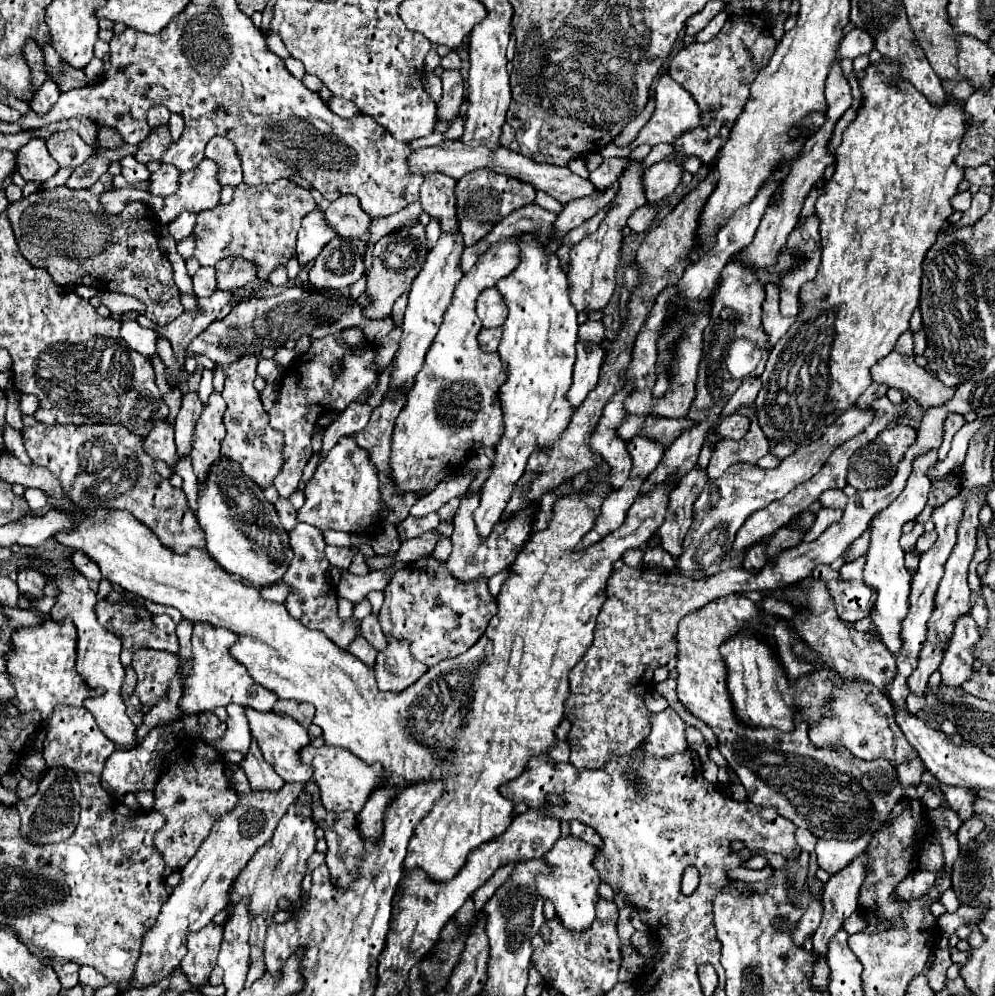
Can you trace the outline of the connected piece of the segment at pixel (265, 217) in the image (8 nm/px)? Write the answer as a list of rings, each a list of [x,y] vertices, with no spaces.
[[[278,179],[268,187],[238,185],[234,199],[226,205],[218,203],[214,209],[198,213],[194,235],[198,237],[194,257],[200,265],[216,265],[222,257],[242,255],[256,263],[258,277],[268,279],[270,271],[286,263],[296,251],[296,233],[306,213],[316,209],[316,201],[308,189],[290,179]]]

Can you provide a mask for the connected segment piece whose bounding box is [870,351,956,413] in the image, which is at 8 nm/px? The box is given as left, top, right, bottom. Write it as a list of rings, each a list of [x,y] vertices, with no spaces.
[[[896,351],[880,359],[870,373],[876,383],[908,393],[924,413],[950,401],[956,391],[954,387],[946,387],[942,381],[934,379],[924,367],[918,367],[914,357],[906,357]]]

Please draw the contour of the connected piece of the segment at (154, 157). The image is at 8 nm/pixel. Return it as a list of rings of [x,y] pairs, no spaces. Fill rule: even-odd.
[[[160,127],[156,131],[152,131],[142,143],[140,143],[140,151],[136,153],[136,159],[140,163],[148,163],[148,161],[160,161],[160,157],[168,151],[172,139],[170,139],[170,131],[168,127]]]

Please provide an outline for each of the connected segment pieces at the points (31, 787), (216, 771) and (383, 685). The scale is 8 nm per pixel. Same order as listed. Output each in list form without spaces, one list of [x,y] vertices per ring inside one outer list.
[[[22,779],[22,781],[18,783],[18,799],[24,799],[24,797],[34,795],[36,789],[38,789],[38,783],[34,783],[34,781],[30,781],[30,779]]]
[[[208,713],[198,717],[198,727],[198,737],[178,739],[176,747],[168,753],[154,789],[154,811],[166,817],[164,827],[154,837],[154,847],[164,857],[166,865],[175,871],[180,871],[194,857],[214,823],[230,813],[238,803],[238,793],[226,777],[224,759],[212,745],[212,741],[224,737],[226,723],[222,723],[214,713]]]
[[[388,637],[388,649],[378,653],[374,673],[382,691],[404,691],[406,687],[416,683],[422,673],[426,673],[426,669],[428,667],[424,663],[418,663],[410,655],[408,643]]]

